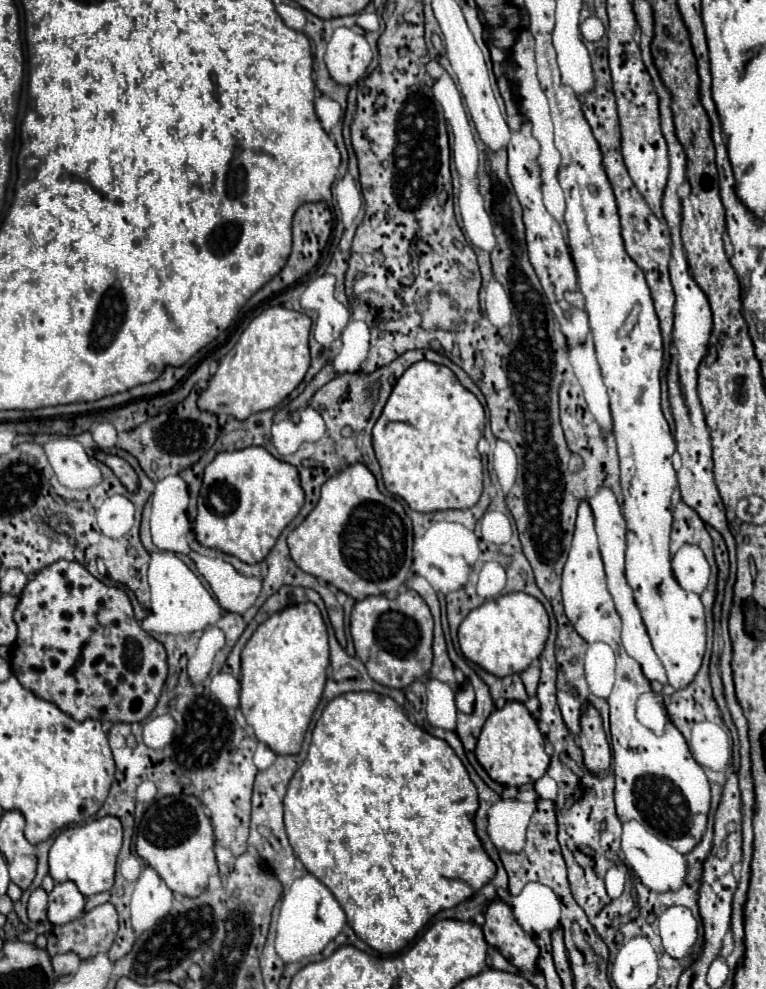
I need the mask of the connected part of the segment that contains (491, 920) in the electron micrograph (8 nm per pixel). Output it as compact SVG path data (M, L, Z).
M492 900L486 910L484 922L484 938L490 946L498 948L506 960L510 960L518 970L534 972L538 946L532 936L528 936L516 918L512 916L512 908L508 908L502 900Z

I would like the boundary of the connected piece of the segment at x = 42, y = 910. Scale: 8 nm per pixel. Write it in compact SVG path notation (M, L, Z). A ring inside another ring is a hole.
M36 888L28 900L28 918L30 922L38 924L46 920L46 908L48 908L48 896L42 888Z

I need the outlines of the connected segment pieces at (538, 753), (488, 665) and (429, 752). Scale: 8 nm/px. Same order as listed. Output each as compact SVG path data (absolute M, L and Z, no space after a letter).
M508 702L502 710L492 712L478 738L476 758L492 780L516 788L522 784L534 784L546 774L550 764L550 758L544 752L544 736L522 702Z
M514 592L488 600L474 608L458 628L458 642L464 658L482 666L494 676L520 674L536 660L548 638L548 614L544 606L530 594Z
M348 692L348 694L336 696L324 708L320 720L314 726L308 756L304 764L292 776L292 784L288 784L288 792L284 796L284 822L286 822L286 834L288 834L294 854L302 860L304 868L310 874L314 874L336 896L356 936L364 940L370 948L382 954L396 954L404 950L416 938L416 934L428 924L428 920L438 910L448 910L464 902L466 898L476 894L496 874L494 862L488 858L488 854L484 852L474 832L472 820L474 820L476 808L478 808L476 786L472 784L460 758L444 740L430 736L428 732L418 728L414 722L410 722L404 710L390 696L380 696L376 692Z

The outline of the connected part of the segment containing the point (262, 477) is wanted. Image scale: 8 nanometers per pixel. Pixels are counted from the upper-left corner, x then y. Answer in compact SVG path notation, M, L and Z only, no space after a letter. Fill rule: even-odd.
M260 446L220 452L204 470L194 534L202 546L236 556L246 564L256 564L266 558L302 504L304 492L292 464L276 460Z

